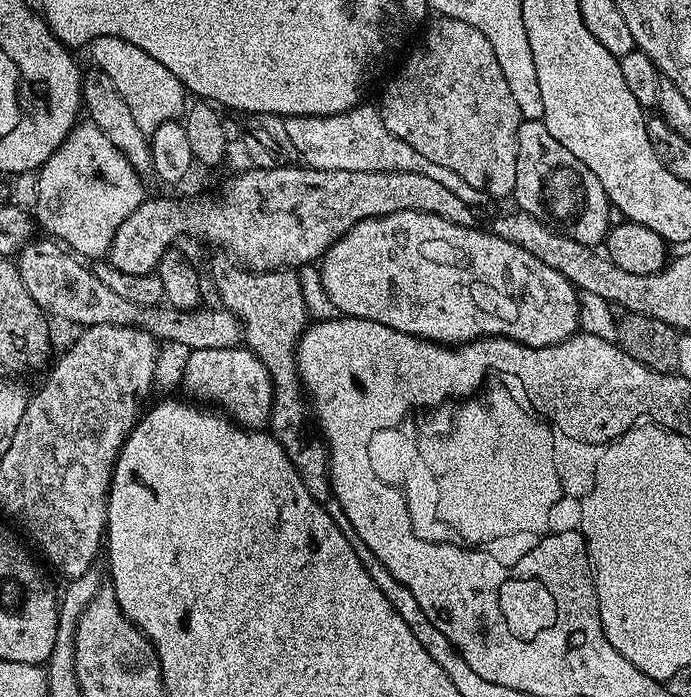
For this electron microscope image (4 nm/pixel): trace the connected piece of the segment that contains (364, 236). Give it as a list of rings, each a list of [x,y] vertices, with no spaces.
[[[398,210],[394,214],[366,218],[358,222],[338,242],[334,242],[324,253],[318,264],[322,286],[330,301],[334,302],[340,314],[345,316],[357,316],[374,322],[382,322],[382,326],[390,326],[394,330],[402,330],[402,334],[417,336],[423,340],[433,340],[436,344],[445,346],[459,346],[470,344],[473,340],[483,340],[489,336],[505,336],[507,340],[513,340],[519,344],[525,344],[531,348],[545,348],[561,344],[563,340],[575,336],[580,327],[580,297],[578,289],[554,266],[546,266],[534,254],[522,250],[522,246],[514,246],[514,242],[506,242],[498,238],[491,230],[482,230],[483,227],[467,228],[465,225],[456,225],[439,217],[438,214],[420,213],[418,210]]]

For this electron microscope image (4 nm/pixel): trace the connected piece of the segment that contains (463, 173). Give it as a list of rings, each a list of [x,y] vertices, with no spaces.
[[[437,15],[429,19],[423,32],[420,45],[409,54],[408,61],[385,86],[384,97],[378,101],[386,130],[390,130],[394,138],[402,138],[402,142],[414,146],[422,158],[430,158],[430,162],[454,170],[462,182],[470,182],[479,192],[489,197],[511,197],[516,185],[516,147],[522,117],[514,94],[510,94],[506,74],[502,74],[502,66],[498,66],[494,46],[490,46],[482,30],[474,30],[474,26],[449,16]]]

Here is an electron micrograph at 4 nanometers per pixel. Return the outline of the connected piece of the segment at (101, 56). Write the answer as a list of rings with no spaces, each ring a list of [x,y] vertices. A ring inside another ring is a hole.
[[[104,35],[102,38],[93,40],[90,51],[94,58],[93,63],[101,71],[110,74],[114,86],[118,86],[118,94],[126,98],[126,106],[130,106],[138,127],[151,130],[162,122],[183,117],[186,111],[184,84],[150,54],[146,54],[133,43],[112,35]]]

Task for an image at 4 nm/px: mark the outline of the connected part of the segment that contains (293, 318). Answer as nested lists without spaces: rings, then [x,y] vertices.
[[[216,254],[212,260],[212,284],[220,295],[219,303],[222,307],[240,319],[243,343],[254,355],[262,358],[262,366],[266,366],[270,382],[274,382],[274,406],[268,423],[270,435],[280,443],[282,450],[286,450],[294,470],[298,470],[302,482],[306,482],[306,490],[310,490],[310,494],[319,504],[327,505],[332,496],[332,480],[328,477],[328,446],[310,423],[310,401],[304,391],[304,384],[300,381],[300,371],[296,365],[296,347],[300,335],[310,323],[299,275],[292,270],[253,272],[252,269],[245,268],[243,263],[233,260],[231,255]]]

